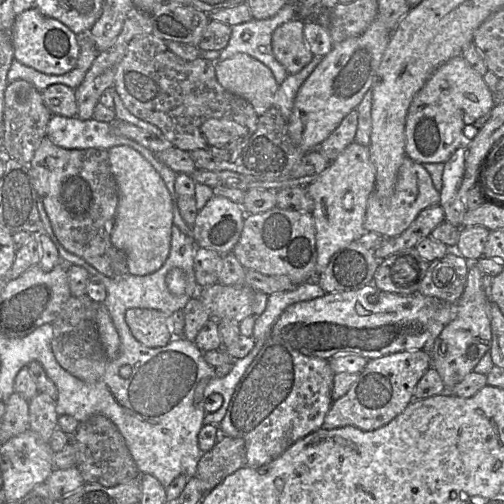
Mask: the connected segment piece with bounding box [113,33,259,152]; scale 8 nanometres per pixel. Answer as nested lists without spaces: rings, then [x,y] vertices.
[[[153,33],[138,36],[130,41],[116,72],[113,88],[132,115],[157,126],[173,146],[184,151],[202,149],[209,152],[209,148],[217,148],[210,145],[200,131],[201,124],[210,118],[224,118],[246,127],[246,136],[249,138],[257,129],[259,116],[253,106],[219,84],[215,74],[215,62],[204,58],[186,61],[171,52],[167,43]]]

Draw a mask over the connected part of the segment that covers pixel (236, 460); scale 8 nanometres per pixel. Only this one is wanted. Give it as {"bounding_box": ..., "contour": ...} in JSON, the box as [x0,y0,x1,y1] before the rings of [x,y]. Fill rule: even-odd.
{"bounding_box":[195,436,246,493],"contour":[[[220,436],[214,447],[202,454],[195,476],[200,480],[204,493],[208,493],[227,476],[243,467],[246,467],[246,447],[243,439]]]}

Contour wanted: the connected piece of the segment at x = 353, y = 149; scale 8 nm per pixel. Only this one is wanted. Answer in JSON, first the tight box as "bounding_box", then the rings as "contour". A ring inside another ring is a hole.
{"bounding_box":[306,141,376,276],"contour":[[[353,141],[314,181],[306,186],[314,202],[311,214],[316,236],[316,276],[325,270],[337,251],[366,232],[364,220],[367,200],[375,188],[375,175],[376,170],[370,157],[369,147]]]}

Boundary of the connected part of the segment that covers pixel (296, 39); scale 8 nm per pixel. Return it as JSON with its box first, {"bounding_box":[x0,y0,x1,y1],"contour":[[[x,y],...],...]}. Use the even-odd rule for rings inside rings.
{"bounding_box":[272,17,313,75],"contour":[[[295,17],[272,34],[272,49],[277,61],[289,75],[301,71],[313,59],[304,37],[305,20]]]}

